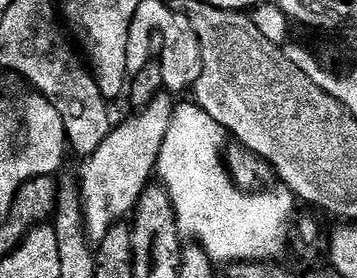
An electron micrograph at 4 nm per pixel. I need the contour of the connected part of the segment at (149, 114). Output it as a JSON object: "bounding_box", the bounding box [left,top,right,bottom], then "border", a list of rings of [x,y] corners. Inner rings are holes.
{"bounding_box":[78,95,174,242],"border":[[[171,95],[156,96],[148,106],[132,114],[136,116],[130,117],[125,124],[117,123],[106,138],[106,142],[102,142],[102,146],[98,146],[98,150],[94,150],[94,154],[83,161],[84,173],[78,177],[78,183],[80,202],[84,210],[84,228],[88,231],[89,241],[99,242],[102,238],[106,238],[108,231],[117,227],[118,222],[123,221],[120,219],[124,215],[127,217],[135,209],[140,195],[144,193],[156,172],[156,163],[160,157],[162,142],[166,142],[166,130],[170,126],[173,107],[174,100]]]}

